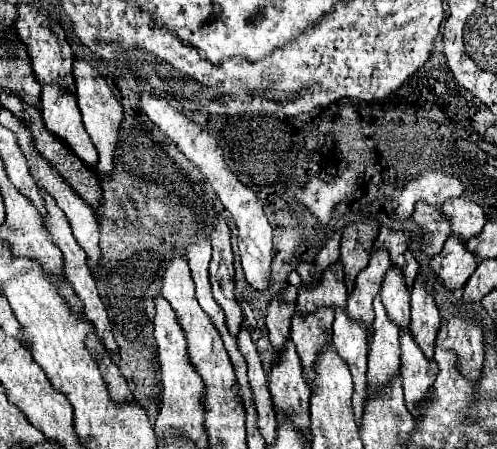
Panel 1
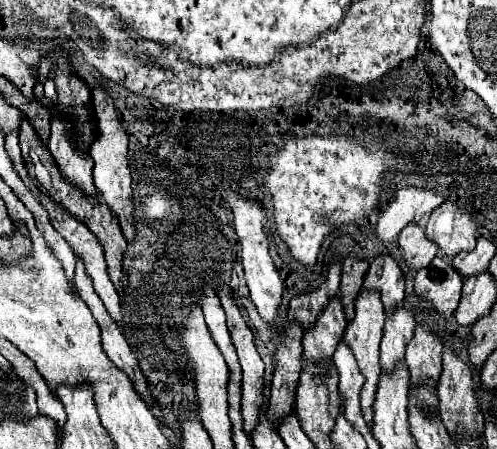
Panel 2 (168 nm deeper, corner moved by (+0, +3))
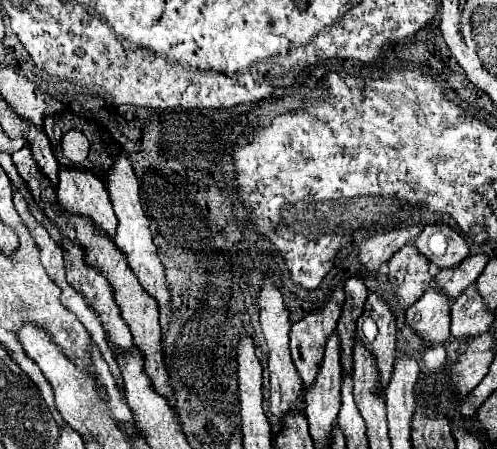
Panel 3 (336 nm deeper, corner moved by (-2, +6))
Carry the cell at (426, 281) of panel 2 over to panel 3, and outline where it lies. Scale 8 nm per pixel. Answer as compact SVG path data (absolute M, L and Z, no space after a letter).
M431 283L423 297L407 309L407 323L427 343L445 343L451 329L451 305L453 299Z

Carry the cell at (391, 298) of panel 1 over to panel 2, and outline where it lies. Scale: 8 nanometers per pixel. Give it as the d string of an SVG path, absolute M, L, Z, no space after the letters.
M403 306L395 308L395 312L385 318L381 340L381 366L387 368L387 372L391 372L395 364L401 364L405 360L405 348L413 338L413 330L415 318Z

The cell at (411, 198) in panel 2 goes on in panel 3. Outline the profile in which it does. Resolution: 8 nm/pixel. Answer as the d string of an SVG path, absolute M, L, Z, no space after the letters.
M415 223L409 227L397 227L397 229L369 237L367 243L361 245L359 261L367 267L367 271L379 269L379 265L383 261L389 261L397 249L401 249L405 243L413 241L413 237L417 237L421 233L421 229L423 229L423 225Z

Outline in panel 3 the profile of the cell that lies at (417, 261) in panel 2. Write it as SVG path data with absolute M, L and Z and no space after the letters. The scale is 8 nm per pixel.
M407 243L389 259L389 281L405 309L413 305L417 297L421 297L431 279L429 259L421 255L413 243Z

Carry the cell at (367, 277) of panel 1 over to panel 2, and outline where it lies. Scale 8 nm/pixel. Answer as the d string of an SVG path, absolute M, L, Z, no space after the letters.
M361 290L357 302L355 302L355 318L351 324L347 324L347 330L345 330L345 344L351 348L355 360L357 360L357 366L359 366L359 372L365 376L365 384L361 388L361 410L363 410L363 416L367 420L367 426L371 428L371 404L375 402L375 388L379 384L379 376L381 376L381 362L379 362L379 342L381 342L381 336L383 336L383 320L385 320L385 310L383 310L383 304L377 296L377 292L365 292Z

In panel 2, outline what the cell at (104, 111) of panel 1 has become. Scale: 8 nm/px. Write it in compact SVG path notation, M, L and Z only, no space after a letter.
M91 88L91 96L93 96L93 108L95 108L95 116L97 116L97 140L93 142L89 156L95 162L93 168L93 180L95 180L95 188L101 194L101 200L107 202L107 206L111 208L111 212L117 216L121 232L125 236L125 240L131 244L135 240L135 218L133 218L133 188L131 188L131 172L129 172L129 156L127 156L127 134L115 114L113 108L113 100L111 96L107 96L105 90L101 88Z

